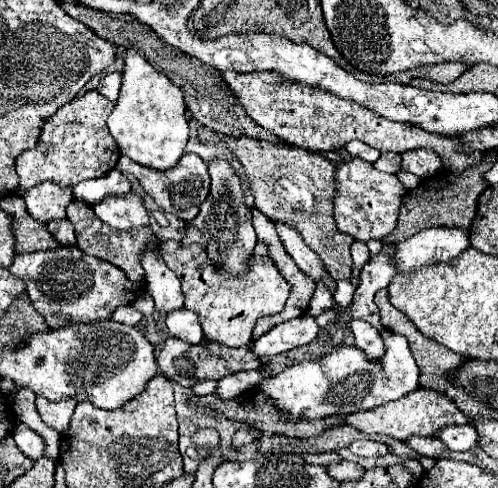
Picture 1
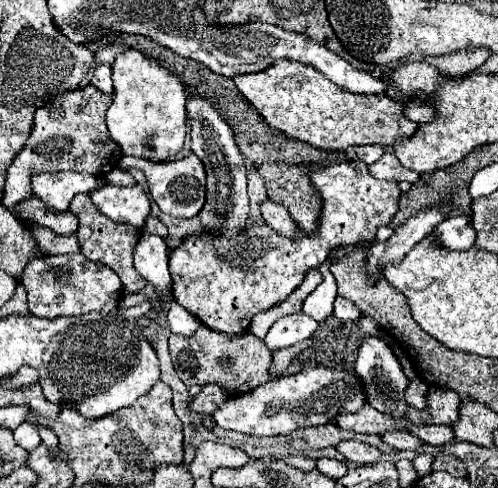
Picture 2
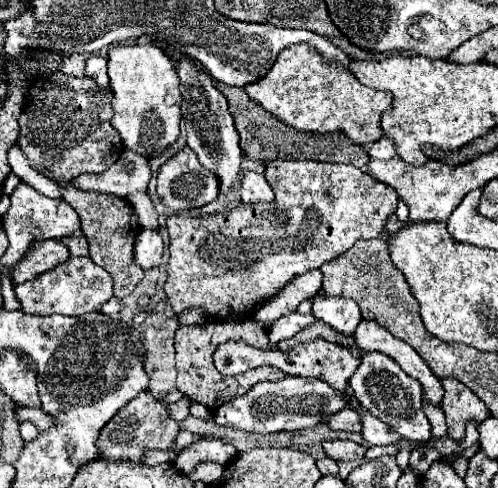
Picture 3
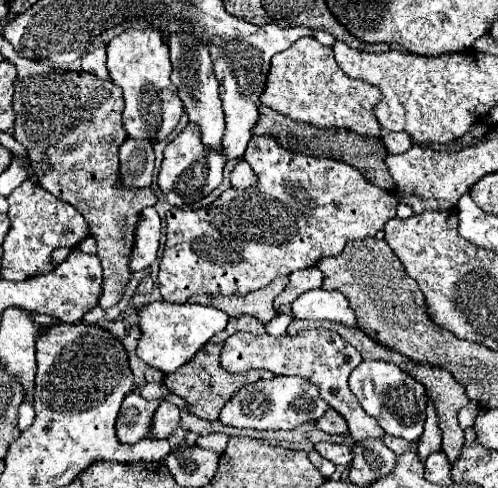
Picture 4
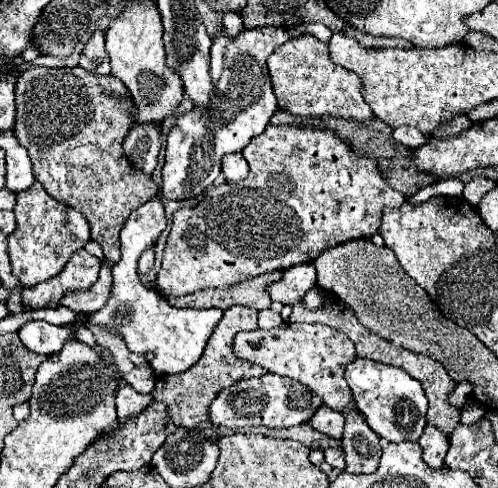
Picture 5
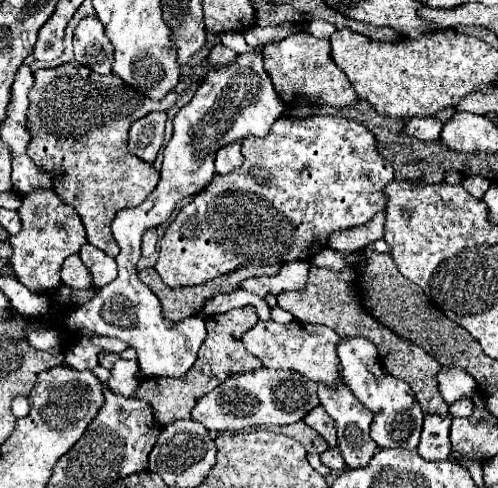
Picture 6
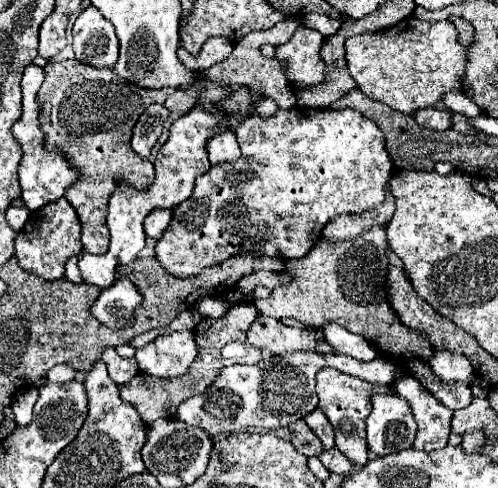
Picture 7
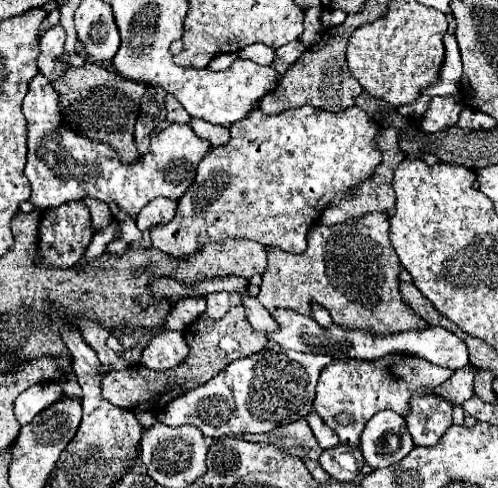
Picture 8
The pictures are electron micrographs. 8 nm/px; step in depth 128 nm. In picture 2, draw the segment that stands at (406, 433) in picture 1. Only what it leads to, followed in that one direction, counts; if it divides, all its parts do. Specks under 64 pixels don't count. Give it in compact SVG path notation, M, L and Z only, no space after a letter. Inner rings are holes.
M430 386L428 390L428 408L424 412L410 408L410 422L426 422L426 424L452 424L458 420L458 404L460 396L448 388ZM364 406L360 412L344 412L338 414L334 418L336 426L344 428L344 430L352 430L352 432L364 432L364 434L384 434L388 430L404 430L406 422L404 420L394 420L388 414L382 414L378 410L374 410L372 406Z

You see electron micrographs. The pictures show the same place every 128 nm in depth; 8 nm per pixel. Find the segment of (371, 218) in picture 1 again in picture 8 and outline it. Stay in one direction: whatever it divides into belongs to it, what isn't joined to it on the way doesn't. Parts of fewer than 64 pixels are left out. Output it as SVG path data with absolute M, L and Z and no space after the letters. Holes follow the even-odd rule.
M314 106L292 108L276 116L254 110L246 120L230 126L228 144L206 152L194 184L178 202L176 216L168 224L150 228L152 246L184 258L208 242L246 238L302 254L308 228L318 222L322 210L370 178L380 164L374 142L378 130L370 114L358 106L340 114Z

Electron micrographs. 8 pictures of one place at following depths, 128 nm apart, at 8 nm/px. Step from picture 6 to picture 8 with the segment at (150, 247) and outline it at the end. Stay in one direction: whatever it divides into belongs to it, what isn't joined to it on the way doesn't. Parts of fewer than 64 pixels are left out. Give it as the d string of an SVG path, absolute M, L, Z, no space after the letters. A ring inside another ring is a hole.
M156 198L156 200L148 202L148 204L140 210L140 214L138 214L138 218L136 218L136 226L144 232L144 230L148 230L148 228L154 226L154 224L166 224L166 222L170 222L170 220L174 218L176 206L178 206L176 200Z

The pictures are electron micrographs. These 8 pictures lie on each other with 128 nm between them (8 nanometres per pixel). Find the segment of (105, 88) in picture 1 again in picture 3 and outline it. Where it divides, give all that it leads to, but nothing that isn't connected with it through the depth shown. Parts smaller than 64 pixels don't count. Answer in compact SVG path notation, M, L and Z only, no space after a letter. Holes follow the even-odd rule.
M90 56L90 58L86 60L86 76L94 78L100 86L108 86L106 58L104 58L104 56Z

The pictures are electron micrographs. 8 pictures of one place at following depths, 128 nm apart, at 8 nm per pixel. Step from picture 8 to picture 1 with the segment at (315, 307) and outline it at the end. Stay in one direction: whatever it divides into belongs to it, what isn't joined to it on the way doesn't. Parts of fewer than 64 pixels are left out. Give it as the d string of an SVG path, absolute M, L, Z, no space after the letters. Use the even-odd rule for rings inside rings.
M352 320L350 326L352 326L354 338L356 338L356 346L366 352L366 358L372 360L372 362L382 360L384 342L382 342L380 332L374 326L370 326L368 322L364 322L364 320ZM472 424L464 426L448 426L442 428L436 438L448 448L448 450L472 450L478 446L478 434Z

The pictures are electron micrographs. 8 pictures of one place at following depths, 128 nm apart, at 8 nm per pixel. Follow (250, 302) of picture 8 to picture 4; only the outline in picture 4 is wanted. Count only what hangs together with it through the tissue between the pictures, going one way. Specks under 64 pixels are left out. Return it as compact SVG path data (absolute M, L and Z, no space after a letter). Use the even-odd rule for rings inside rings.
M304 330L296 336L252 336L248 332L236 332L232 334L222 350L222 368L228 372L246 372L250 368L262 368L270 370L276 376L300 376L310 380L318 386L320 396L348 422L350 436L354 440L366 440L366 438L382 438L384 432L376 420L372 420L362 406L358 404L356 396L348 388L348 376L350 372L362 362L360 352L348 344L342 336L328 330Z

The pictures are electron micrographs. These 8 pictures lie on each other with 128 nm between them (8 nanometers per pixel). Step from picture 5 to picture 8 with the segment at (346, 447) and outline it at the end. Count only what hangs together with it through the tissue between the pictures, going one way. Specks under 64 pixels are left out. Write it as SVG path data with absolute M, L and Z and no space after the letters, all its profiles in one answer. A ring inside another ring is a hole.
M388 354L380 360L334 360L328 364L318 380L314 410L338 434L342 444L358 446L366 422L380 410L392 408L400 416L408 416L410 398L418 394L434 394L454 372L440 368L408 354Z

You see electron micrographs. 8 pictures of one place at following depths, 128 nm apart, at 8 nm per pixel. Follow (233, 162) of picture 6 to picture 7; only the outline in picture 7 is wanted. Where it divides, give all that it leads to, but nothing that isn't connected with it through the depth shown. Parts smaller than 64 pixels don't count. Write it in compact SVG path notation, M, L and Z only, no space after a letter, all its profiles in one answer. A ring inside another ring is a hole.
M222 128L222 132L218 136L208 140L206 150L210 154L210 162L212 164L220 164L224 160L236 160L240 156L240 148L238 148L236 136L234 136L234 132L230 132L226 128Z

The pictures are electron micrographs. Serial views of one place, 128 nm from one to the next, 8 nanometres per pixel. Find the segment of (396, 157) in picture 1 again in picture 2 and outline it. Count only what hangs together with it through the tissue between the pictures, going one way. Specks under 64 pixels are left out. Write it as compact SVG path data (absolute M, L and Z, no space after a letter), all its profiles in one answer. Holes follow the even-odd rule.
M388 150L382 160L374 162L374 164L368 164L368 172L374 176L374 178L380 178L380 180L394 180L394 182L416 182L418 180L418 174L406 170L398 158L392 154L392 150Z

